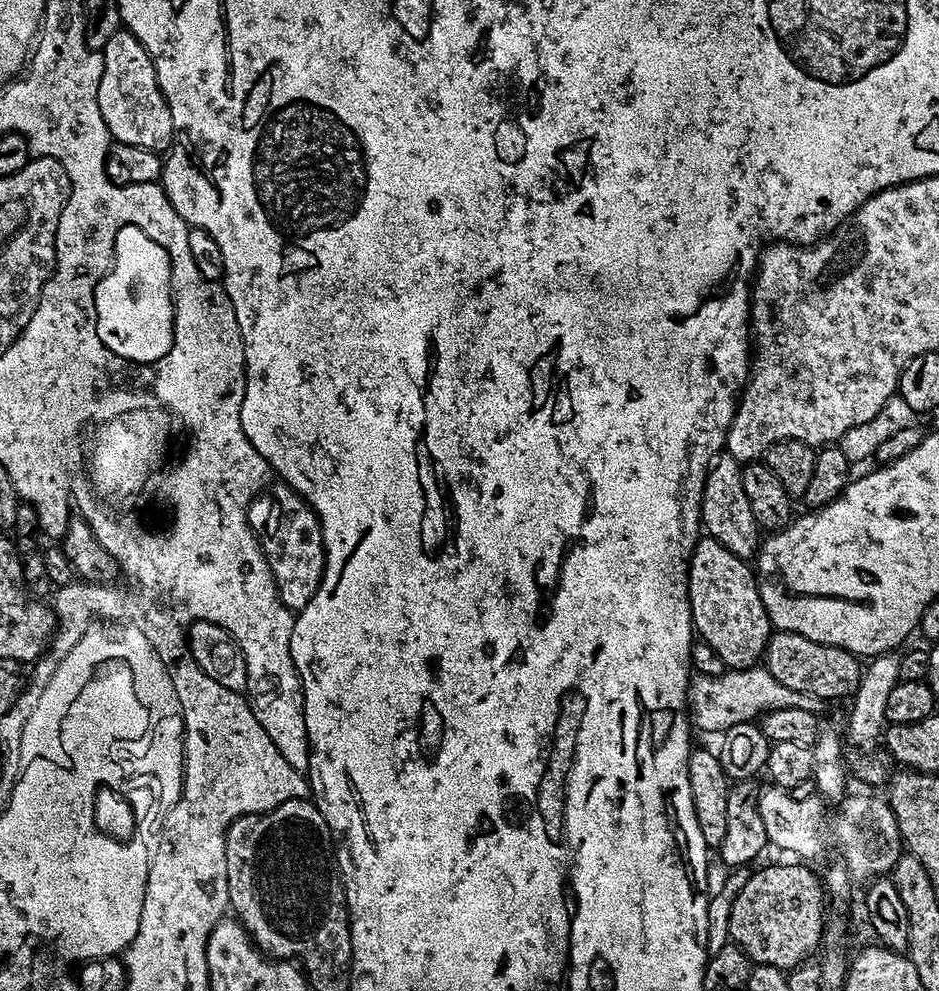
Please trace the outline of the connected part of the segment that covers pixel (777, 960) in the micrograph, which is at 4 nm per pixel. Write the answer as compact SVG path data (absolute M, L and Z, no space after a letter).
M792 862L796 864L772 864L769 868L760 868L757 872L753 871L749 875L746 886L742 886L740 893L734 898L734 906L730 910L730 940L731 943L736 944L741 948L744 953L748 955L749 960L752 961L753 965L757 964L769 964L775 968L782 968L785 970L791 970L799 968L801 964L805 963L809 959L808 956L812 951L821 947L826 927L826 917L824 918L824 900L826 902L826 891L825 885L822 883L819 875L815 876L811 872L809 865L804 862Z

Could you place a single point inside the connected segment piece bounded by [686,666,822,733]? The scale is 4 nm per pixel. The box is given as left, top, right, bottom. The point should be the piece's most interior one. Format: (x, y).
(739, 695)

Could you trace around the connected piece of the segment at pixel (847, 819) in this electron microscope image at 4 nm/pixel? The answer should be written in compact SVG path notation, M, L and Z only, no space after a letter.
M765 787L760 793L760 813L766 825L768 843L774 849L793 852L793 857L812 862L827 850L828 844L836 848L839 859L848 868L853 881L871 881L891 873L902 855L902 841L894 810L887 799L876 796L848 794L835 805L836 813L828 816L829 805L819 795L798 801L791 797L789 789Z

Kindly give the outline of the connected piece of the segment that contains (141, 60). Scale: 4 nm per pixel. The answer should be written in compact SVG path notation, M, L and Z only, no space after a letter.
M127 30L116 32L114 38L106 42L102 55L104 69L98 82L98 106L95 111L99 119L106 122L109 137L117 144L142 146L151 152L163 153L164 147L171 142L172 136L174 137L174 129L170 118L170 106L158 84L158 74L152 56L142 46L142 42L135 40L132 33Z

